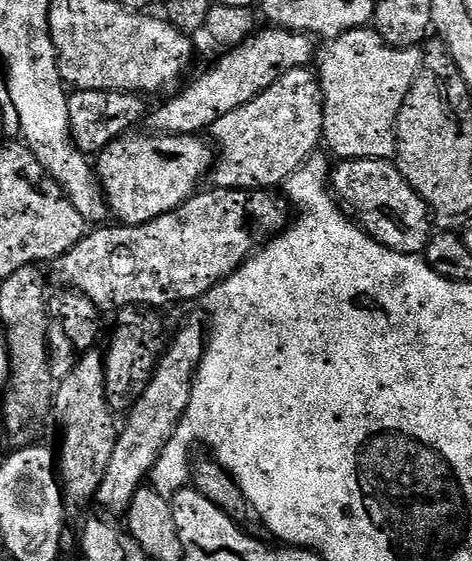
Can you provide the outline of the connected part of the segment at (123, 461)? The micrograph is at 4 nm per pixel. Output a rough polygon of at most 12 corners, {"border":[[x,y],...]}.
{"border":[[173,335],[127,413],[97,503],[129,512],[190,405],[205,352]]}

